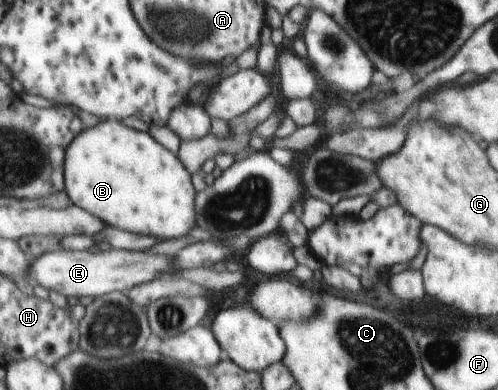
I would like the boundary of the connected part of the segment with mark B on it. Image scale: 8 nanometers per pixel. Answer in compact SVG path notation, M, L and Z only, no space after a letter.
M101 120L71 145L65 157L65 188L73 204L103 219L109 226L159 239L183 239L197 227L197 189L193 175L177 153L155 141L149 132L137 131L120 120Z

